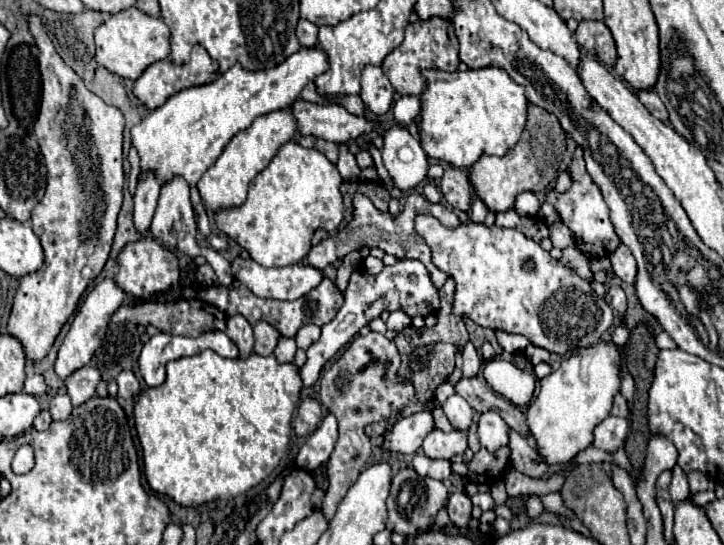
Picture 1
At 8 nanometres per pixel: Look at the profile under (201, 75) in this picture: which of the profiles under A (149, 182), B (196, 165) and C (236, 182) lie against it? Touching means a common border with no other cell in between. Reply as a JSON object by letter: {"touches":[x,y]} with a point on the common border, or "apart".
{"A":"apart","B":{"touches":[184,89]},"C":"apart"}

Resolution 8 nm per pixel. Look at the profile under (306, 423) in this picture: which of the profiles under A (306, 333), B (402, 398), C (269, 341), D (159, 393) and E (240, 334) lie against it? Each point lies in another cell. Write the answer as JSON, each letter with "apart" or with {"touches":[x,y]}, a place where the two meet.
{"A":"apart","B":{"touches":[321,405]},"C":"apart","D":{"touches":[293,416]},"E":"apart"}

